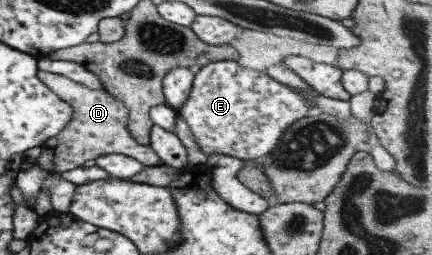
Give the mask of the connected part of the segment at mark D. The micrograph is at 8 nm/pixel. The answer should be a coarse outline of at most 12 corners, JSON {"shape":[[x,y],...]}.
{"shape":[[37,70],[71,107],[70,121],[40,145],[39,167],[65,172],[107,153],[160,163],[127,130],[127,108],[104,89]]}

